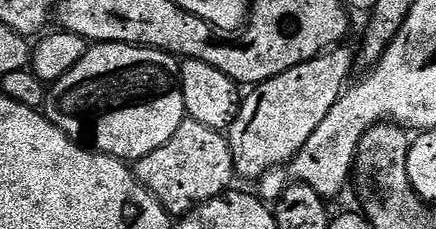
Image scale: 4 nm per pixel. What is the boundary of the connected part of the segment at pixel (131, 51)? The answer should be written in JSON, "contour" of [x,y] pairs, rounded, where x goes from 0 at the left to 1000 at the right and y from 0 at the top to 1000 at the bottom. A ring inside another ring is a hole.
{"contour":[[[222,183],[204,197],[188,262],[179,262],[179,279],[170,279],[170,297],[161,297],[161,314],[151,314],[151,332],[142,332],[131,358],[117,362],[108,380],[96,489],[110,511],[115,541],[142,559],[142,576],[151,576],[156,603],[170,603],[186,629],[200,629],[209,651],[227,655],[234,672],[259,672],[282,707],[307,716],[326,681],[344,681],[344,664],[353,664],[353,646],[372,646],[381,629],[381,611],[390,611],[390,594],[399,594],[399,576],[408,576],[408,559],[427,528],[422,424],[413,380],[413,271],[397,240],[374,218],[351,218],[344,201],[300,201],[287,183]]]}

